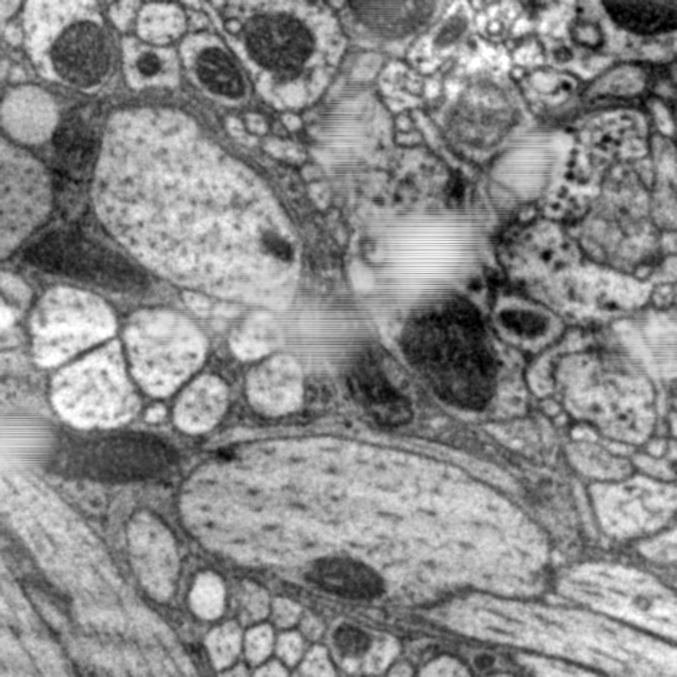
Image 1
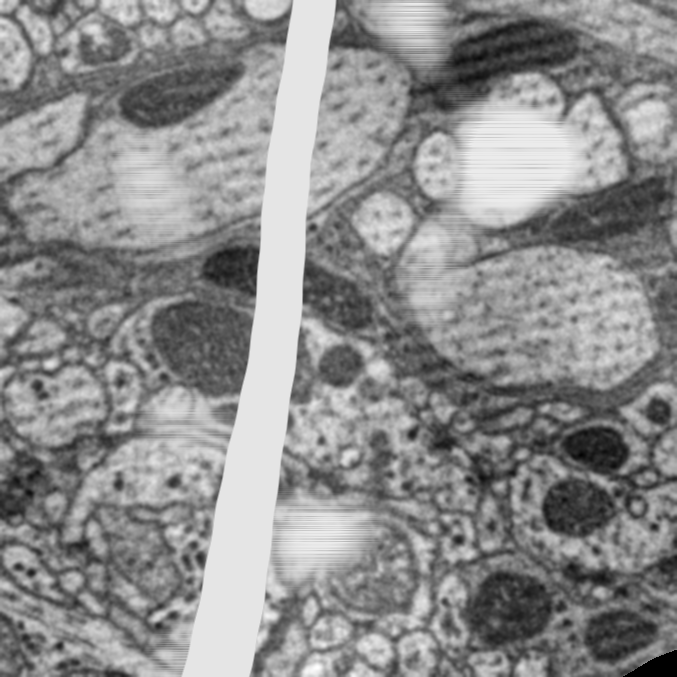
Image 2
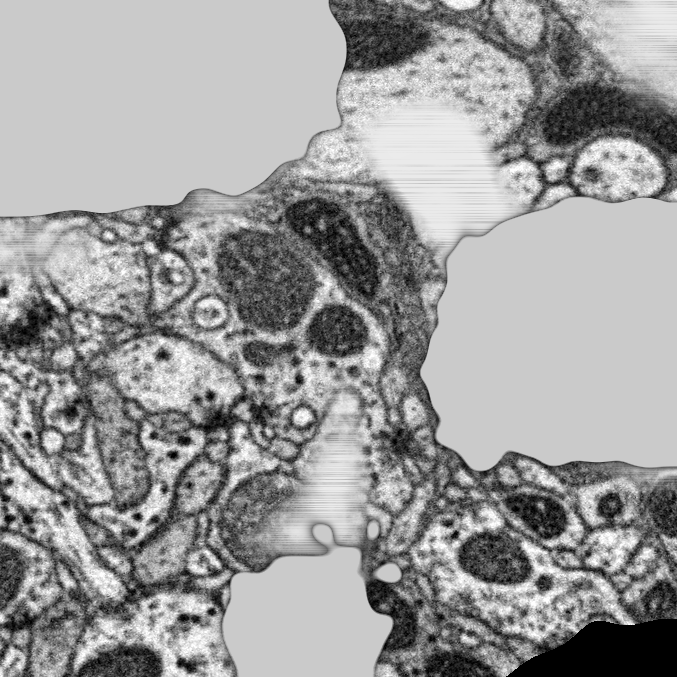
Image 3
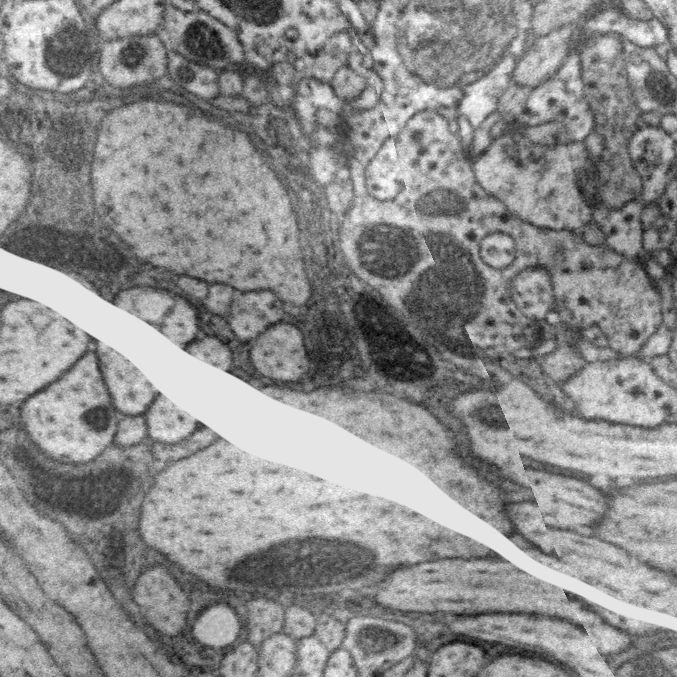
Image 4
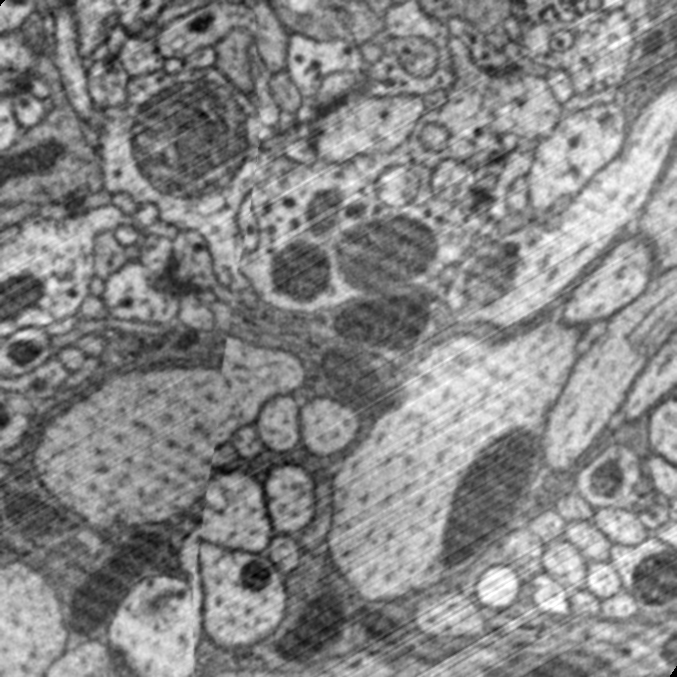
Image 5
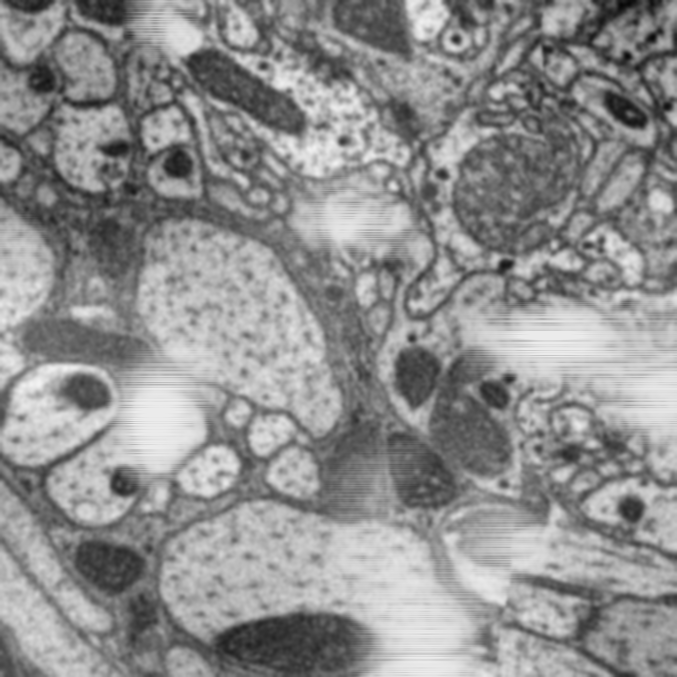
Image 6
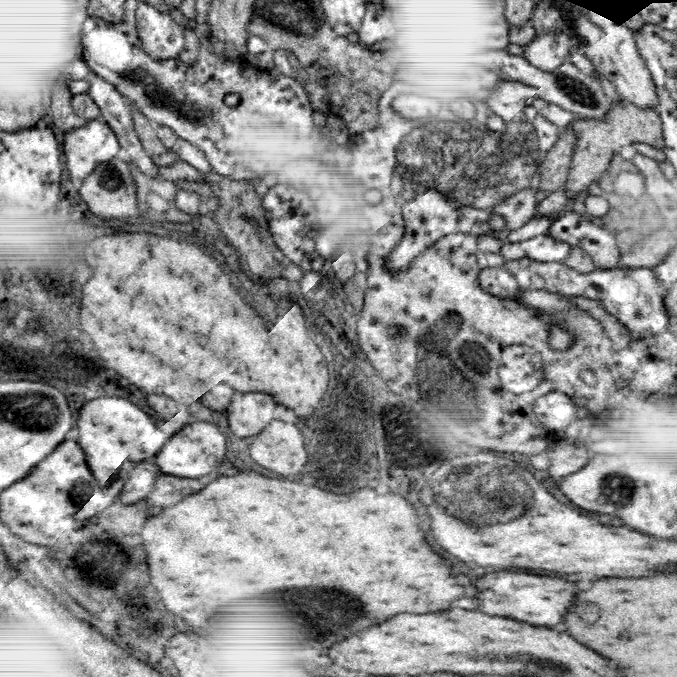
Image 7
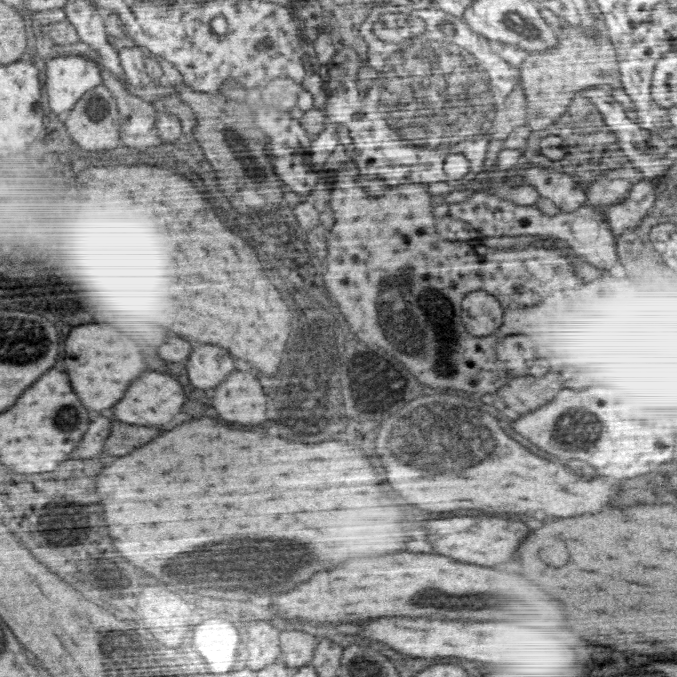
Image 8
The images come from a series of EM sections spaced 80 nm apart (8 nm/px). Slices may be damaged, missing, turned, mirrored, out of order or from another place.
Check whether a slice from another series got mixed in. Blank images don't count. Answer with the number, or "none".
none

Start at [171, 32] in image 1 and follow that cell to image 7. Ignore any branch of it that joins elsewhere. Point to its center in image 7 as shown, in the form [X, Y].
[85, 149]

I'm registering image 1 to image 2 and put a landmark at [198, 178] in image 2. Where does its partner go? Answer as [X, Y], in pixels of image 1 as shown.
[364, 498]

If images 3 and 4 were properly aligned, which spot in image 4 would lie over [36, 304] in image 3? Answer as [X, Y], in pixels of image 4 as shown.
[669, 271]

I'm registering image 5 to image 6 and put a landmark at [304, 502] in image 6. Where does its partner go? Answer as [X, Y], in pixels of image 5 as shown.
[360, 433]

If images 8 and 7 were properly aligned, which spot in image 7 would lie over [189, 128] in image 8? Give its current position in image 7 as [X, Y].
[204, 206]

